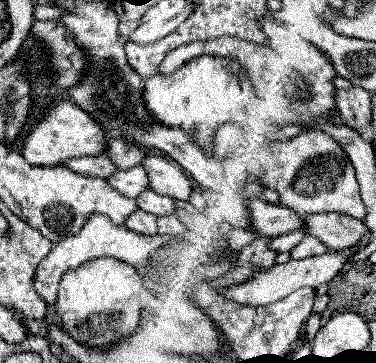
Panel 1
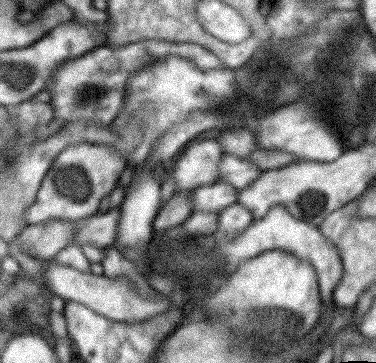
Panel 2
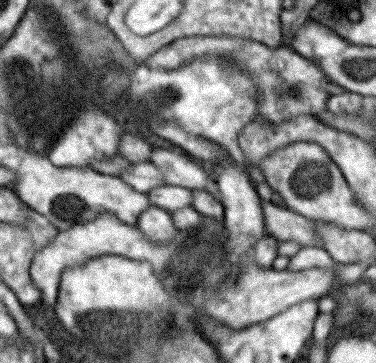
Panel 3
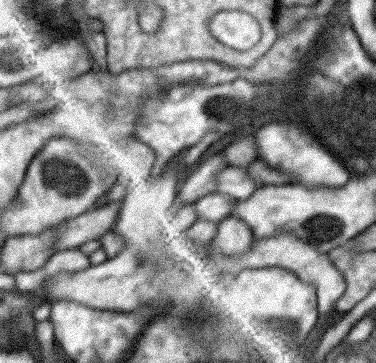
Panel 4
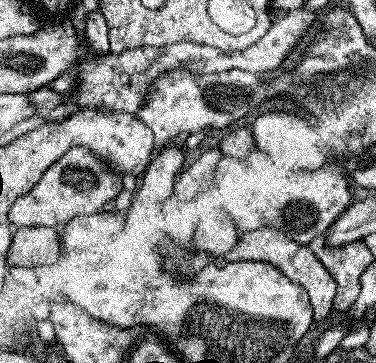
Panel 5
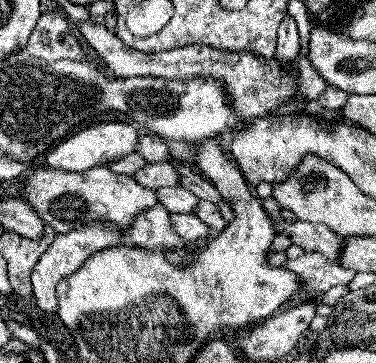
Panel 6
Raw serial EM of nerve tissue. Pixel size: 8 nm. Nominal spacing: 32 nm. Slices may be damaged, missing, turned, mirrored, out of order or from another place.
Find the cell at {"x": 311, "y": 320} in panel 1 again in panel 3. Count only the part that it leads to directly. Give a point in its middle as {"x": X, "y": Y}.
{"x": 318, "y": 356}

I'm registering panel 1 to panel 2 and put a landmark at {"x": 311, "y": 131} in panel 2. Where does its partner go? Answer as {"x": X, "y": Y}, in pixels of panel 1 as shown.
{"x": 57, "y": 134}

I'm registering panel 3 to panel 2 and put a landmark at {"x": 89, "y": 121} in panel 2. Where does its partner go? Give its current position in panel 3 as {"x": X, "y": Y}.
{"x": 294, "y": 120}

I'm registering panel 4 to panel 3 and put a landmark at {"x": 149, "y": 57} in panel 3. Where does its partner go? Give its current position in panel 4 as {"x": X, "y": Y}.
{"x": 234, "y": 70}

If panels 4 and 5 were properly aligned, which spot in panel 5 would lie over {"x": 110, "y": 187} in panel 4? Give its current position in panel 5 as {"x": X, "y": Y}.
{"x": 119, "y": 190}

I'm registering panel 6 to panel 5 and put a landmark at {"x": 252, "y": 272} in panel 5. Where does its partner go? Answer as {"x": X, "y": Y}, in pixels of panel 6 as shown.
{"x": 113, "y": 261}

